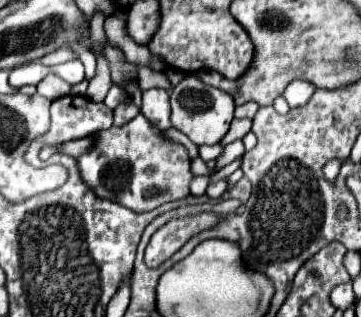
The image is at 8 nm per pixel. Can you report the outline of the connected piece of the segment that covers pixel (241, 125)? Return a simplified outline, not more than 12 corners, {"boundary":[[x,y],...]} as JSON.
{"boundary":[[237,118],[231,122],[229,132],[221,138],[227,146],[241,140],[251,130],[251,120]]}

